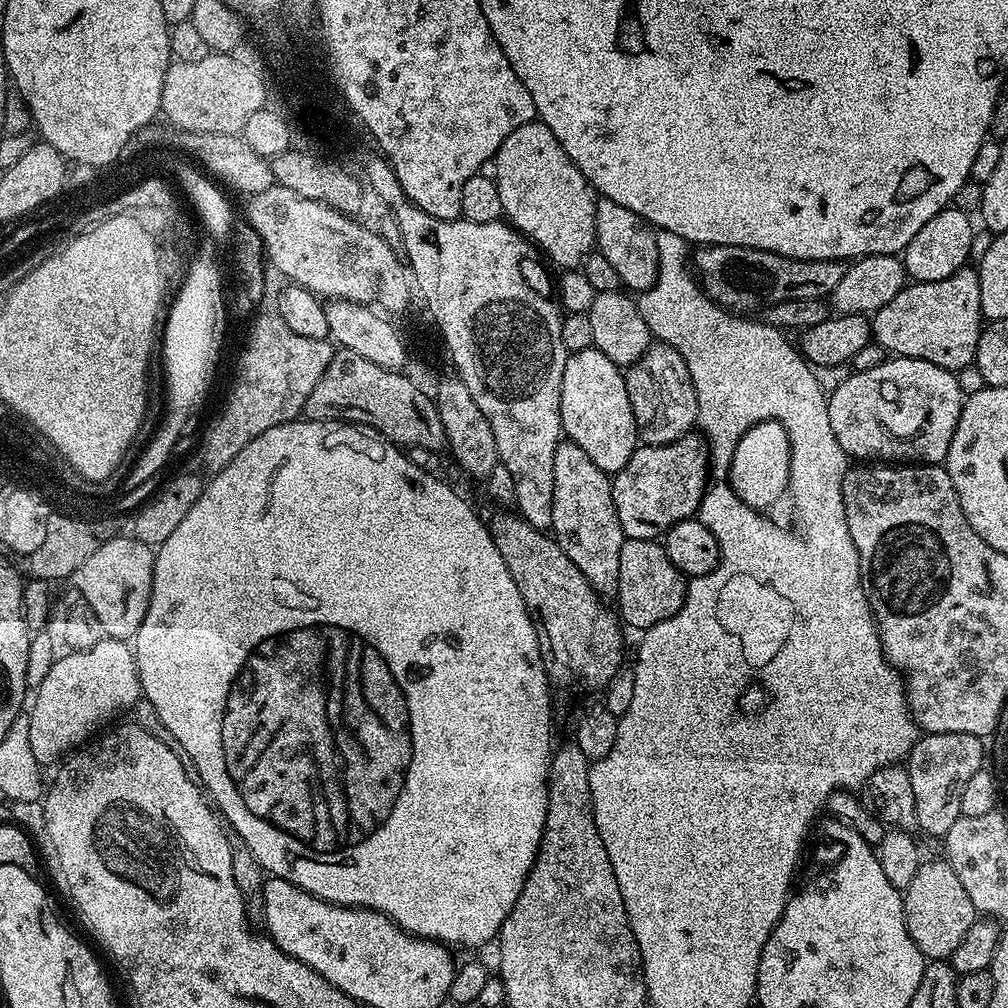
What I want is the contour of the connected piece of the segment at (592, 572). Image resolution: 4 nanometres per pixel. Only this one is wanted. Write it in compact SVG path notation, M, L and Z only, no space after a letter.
M561 439L554 450L554 510L551 535L556 545L582 570L592 589L602 598L615 597L618 590L618 554L625 534L618 522L609 473L598 470L573 440Z

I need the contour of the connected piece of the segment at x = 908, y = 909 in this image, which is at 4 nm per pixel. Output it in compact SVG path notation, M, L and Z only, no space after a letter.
M925 859L921 862L918 866L918 874L914 874L910 886L903 889L902 892L904 917L906 918L906 926L910 930L910 938L914 938L918 950L932 962L940 962L951 957L952 952L958 950L958 942L962 942L962 938L966 938L966 930L970 930L970 926L978 919L974 902L970 902L970 898L966 898L966 890L958 878L958 874L954 874L954 870L949 866L947 859L939 859Z

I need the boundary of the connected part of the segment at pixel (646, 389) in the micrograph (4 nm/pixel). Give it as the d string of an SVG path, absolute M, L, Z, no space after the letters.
M653 343L638 362L627 365L624 381L626 394L630 394L636 435L641 445L669 444L697 427L698 398L690 370L686 362L682 362L682 354L678 354L678 350L668 344Z

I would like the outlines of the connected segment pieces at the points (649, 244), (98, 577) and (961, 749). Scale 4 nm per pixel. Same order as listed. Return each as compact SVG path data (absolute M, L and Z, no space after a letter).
M597 199L596 248L610 261L610 266L614 266L621 285L629 293L639 294L654 286L658 278L656 229L647 220L634 214L634 210L626 210L626 206L618 206L618 202Z
M123 534L99 546L76 571L74 586L80 591L81 601L98 614L105 637L123 641L135 637L146 618L155 561L149 545L131 534Z
M934 734L921 735L906 757L906 767L910 774L910 786L914 786L914 810L916 828L942 838L960 817L962 793L969 784L970 777L985 767L985 741L974 734Z

